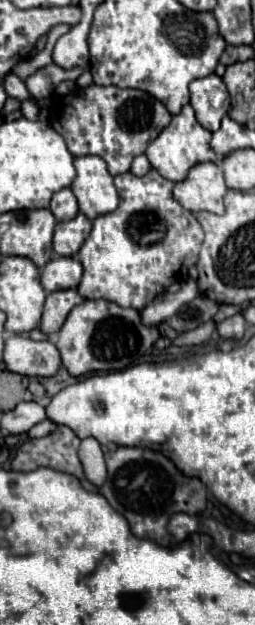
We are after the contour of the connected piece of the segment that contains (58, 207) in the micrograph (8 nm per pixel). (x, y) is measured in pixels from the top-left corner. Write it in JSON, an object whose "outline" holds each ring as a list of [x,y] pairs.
{"outline":[[[70,188],[58,190],[58,192],[52,196],[50,210],[52,210],[52,214],[54,214],[54,218],[56,218],[58,222],[72,220],[72,218],[78,214],[78,202],[76,202],[76,196],[72,194],[72,190],[70,190]]]}

